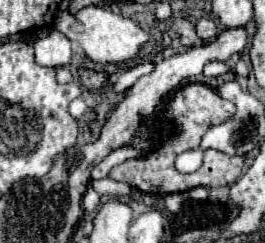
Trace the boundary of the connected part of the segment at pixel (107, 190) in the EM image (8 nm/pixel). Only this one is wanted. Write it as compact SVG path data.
M100 179L100 181L92 181L92 187L102 195L102 197L122 197L122 195L130 195L130 185L128 183L120 183L120 181L112 181L112 179Z

